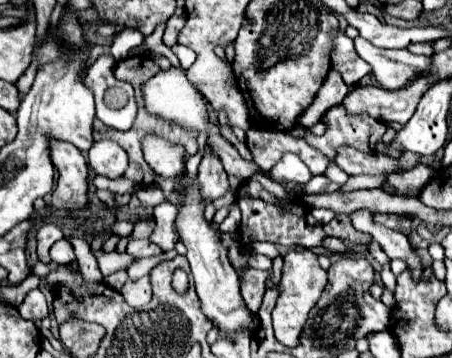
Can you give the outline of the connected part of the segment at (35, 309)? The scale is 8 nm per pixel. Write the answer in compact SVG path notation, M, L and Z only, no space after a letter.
M33 289L27 293L25 301L19 305L19 313L29 321L41 321L49 315L49 303L47 297L41 293L41 289Z

